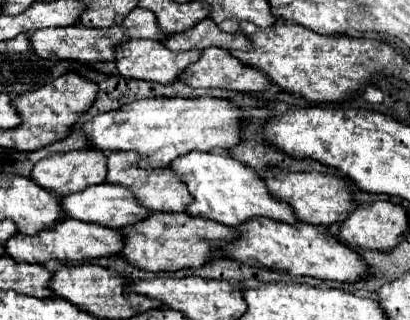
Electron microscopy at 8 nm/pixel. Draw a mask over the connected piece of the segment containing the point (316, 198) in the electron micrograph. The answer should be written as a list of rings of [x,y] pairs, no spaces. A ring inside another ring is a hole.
[[[279,173],[275,177],[267,177],[265,185],[269,189],[269,193],[287,203],[293,211],[295,217],[303,223],[311,223],[311,225],[333,225],[333,223],[341,223],[349,213],[351,213],[351,193],[345,187],[345,181],[337,175],[331,173]]]

